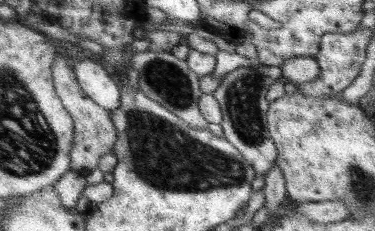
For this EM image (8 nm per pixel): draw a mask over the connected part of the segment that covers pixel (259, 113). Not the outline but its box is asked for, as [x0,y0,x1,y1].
[212,62,282,177]

